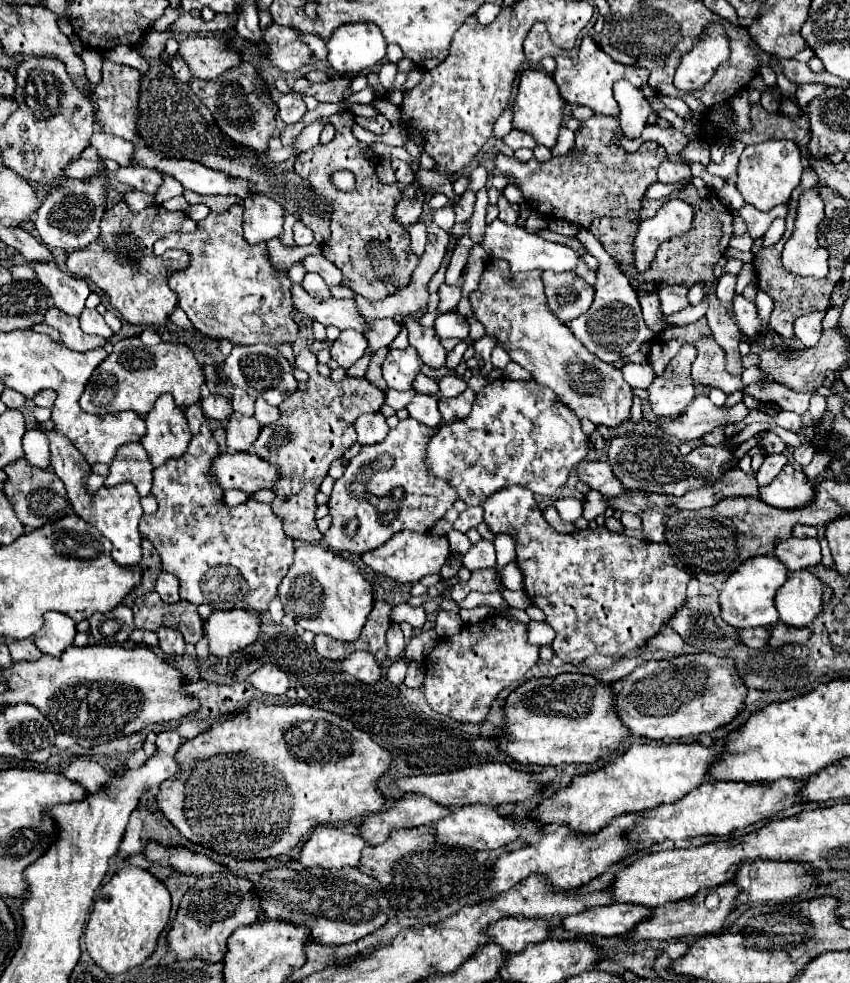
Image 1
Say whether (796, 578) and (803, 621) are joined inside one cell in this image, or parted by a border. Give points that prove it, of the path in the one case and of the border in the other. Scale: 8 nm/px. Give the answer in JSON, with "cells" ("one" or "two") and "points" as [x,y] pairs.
{"cells":"one","points":[[793,600]]}

